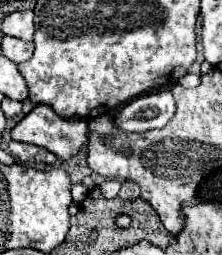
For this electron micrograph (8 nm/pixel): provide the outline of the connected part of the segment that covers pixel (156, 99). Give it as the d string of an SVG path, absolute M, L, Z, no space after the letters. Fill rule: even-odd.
M170 88L138 96L128 102L114 118L116 126L124 132L148 132L162 128L176 114L176 102Z

